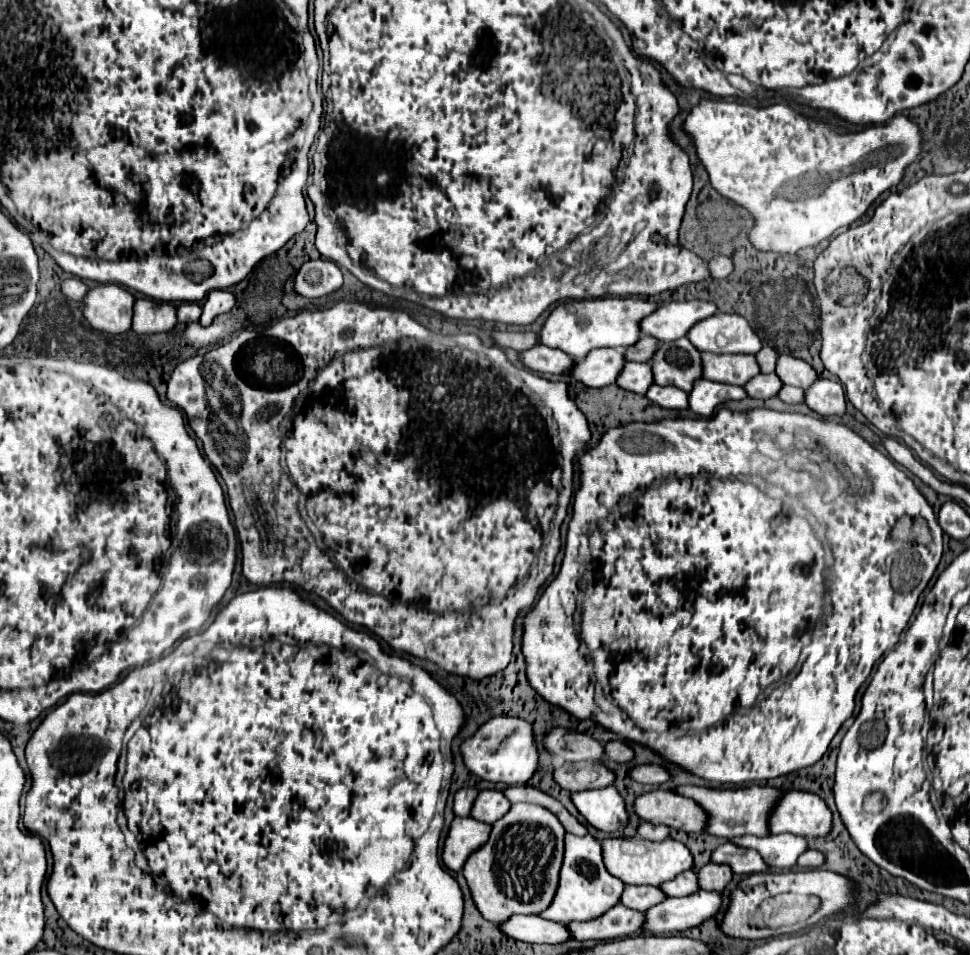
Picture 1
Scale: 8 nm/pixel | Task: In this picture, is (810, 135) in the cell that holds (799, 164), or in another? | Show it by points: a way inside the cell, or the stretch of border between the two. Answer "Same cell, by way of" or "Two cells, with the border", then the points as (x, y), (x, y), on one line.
Same cell, by way of (811, 155)

